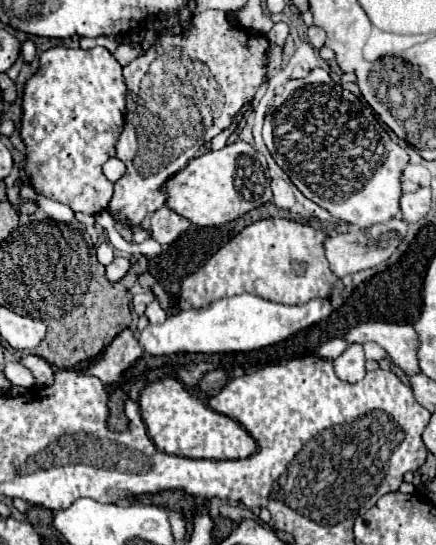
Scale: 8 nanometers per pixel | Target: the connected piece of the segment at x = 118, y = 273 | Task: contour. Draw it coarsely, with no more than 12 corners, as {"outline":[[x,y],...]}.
{"outline":[[114,258],[106,266],[106,280],[118,282],[126,276],[130,262]]}

